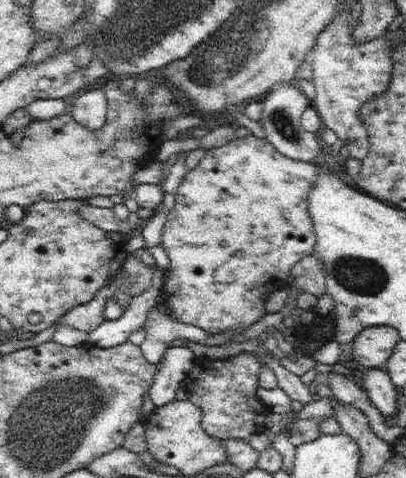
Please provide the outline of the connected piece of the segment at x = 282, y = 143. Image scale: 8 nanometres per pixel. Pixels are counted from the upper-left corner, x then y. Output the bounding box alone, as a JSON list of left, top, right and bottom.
[259,82,319,163]

